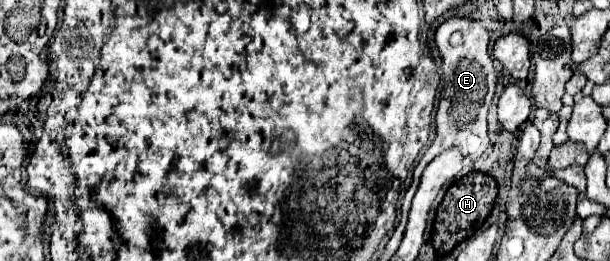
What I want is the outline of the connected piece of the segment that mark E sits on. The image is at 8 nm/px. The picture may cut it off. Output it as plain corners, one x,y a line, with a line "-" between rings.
450,18
436,30
436,46
442,56
442,98
436,112
436,138
430,148
420,158
418,166
414,168
414,182
406,192
404,200
404,214
410,208
414,192
418,188
418,180
424,168
444,150
450,146
458,146
464,158
480,158
490,140
488,140
488,108
492,104
496,92
496,70
494,62
488,54
488,30
470,18

